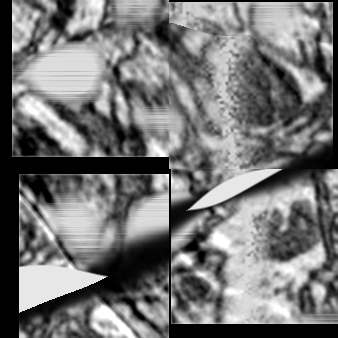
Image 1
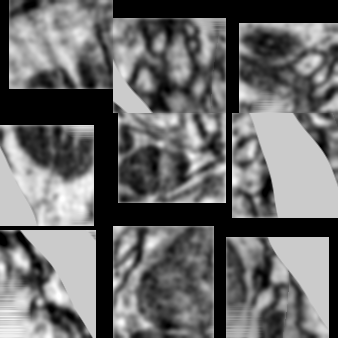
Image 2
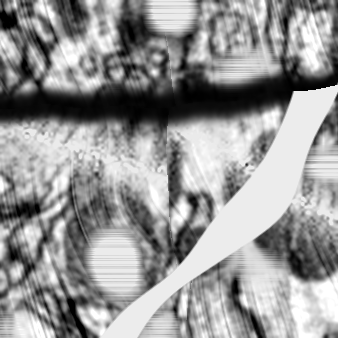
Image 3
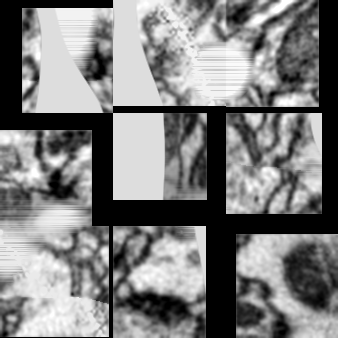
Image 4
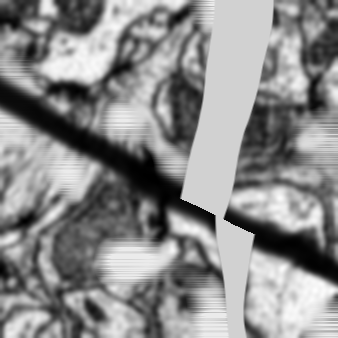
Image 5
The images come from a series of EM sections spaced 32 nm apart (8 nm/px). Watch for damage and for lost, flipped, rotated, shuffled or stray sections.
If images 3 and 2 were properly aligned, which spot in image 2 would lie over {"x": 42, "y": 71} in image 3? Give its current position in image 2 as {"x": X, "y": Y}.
{"x": 43, "y": 277}

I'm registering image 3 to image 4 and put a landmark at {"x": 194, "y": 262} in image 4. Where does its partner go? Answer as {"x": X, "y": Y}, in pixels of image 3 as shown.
{"x": 88, "y": 70}

